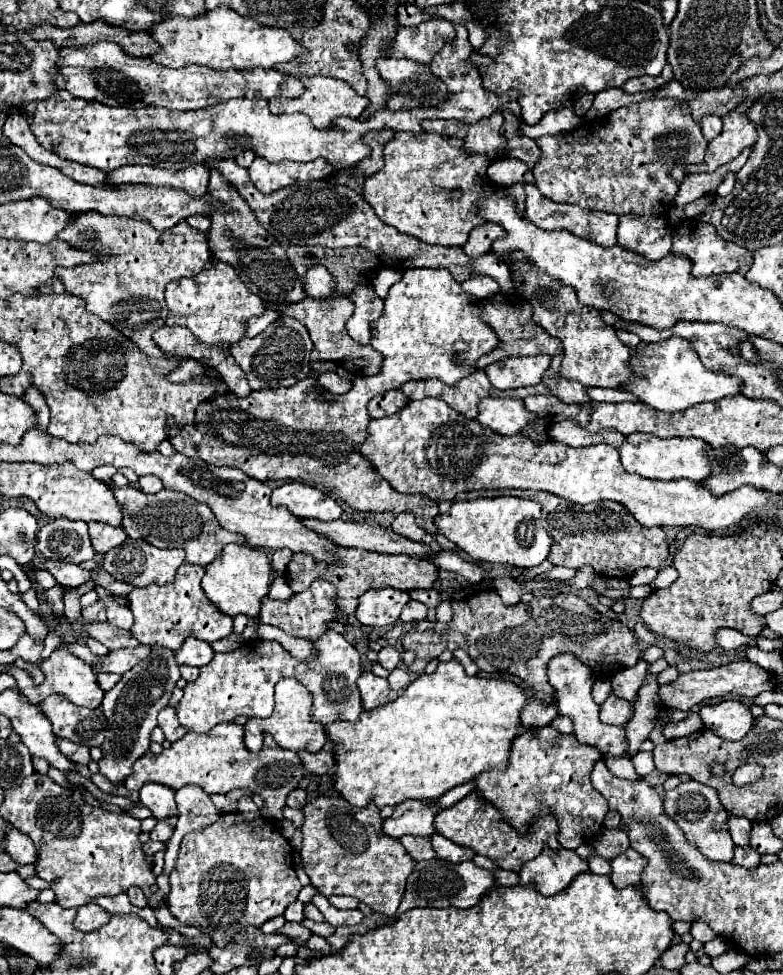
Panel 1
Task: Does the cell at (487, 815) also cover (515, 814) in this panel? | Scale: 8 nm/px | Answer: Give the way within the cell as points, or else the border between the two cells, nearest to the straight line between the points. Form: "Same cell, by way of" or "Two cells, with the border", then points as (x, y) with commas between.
Two cells, with the border (480, 797), (482, 800), (489, 802), (494, 808), (497, 808), (500, 814), (508, 821), (508, 824), (519, 834)

